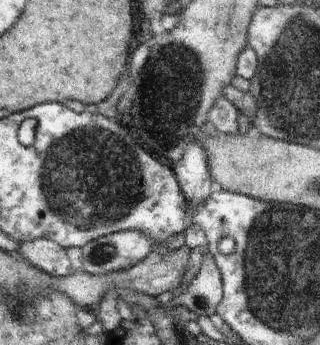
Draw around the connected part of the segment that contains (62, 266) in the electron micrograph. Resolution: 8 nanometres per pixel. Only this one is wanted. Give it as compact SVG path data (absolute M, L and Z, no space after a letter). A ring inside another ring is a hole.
M46 238L22 241L16 254L54 277L68 276L73 271L66 250Z

